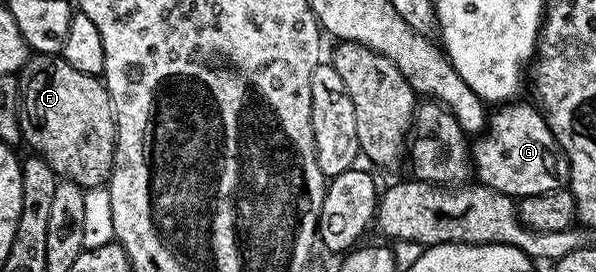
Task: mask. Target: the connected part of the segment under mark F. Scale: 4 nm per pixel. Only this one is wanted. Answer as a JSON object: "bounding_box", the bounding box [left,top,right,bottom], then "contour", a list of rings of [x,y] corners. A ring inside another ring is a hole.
{"bounding_box":[17,55,118,190],"contour":[[[31,55],[31,58],[17,77],[18,82],[18,121],[22,127],[22,140],[30,147],[31,153],[45,158],[48,166],[62,179],[78,184],[83,190],[98,188],[107,183],[110,169],[116,159],[114,143],[118,131],[114,125],[114,107],[105,83],[97,76],[89,76],[76,66],[68,63],[62,55]]]}

